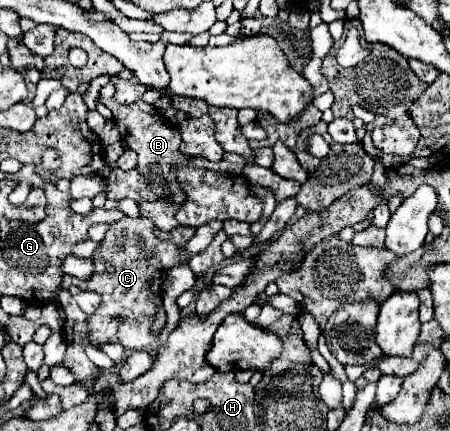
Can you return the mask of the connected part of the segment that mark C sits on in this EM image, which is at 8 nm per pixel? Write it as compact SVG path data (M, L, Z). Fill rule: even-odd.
M124 216L119 221L111 223L107 233L105 233L105 239L101 241L101 247L93 253L93 265L95 265L95 273L93 277L87 281L91 289L95 289L99 295L101 295L101 305L99 309L93 313L93 315L85 315L77 303L73 303L73 297L71 293L67 291L67 285L71 283L67 277L71 275L65 275L61 287L59 287L59 293L55 297L55 301L65 309L65 323L63 323L63 333L67 337L67 353L65 353L65 367L69 371L73 371L75 375L75 381L85 385L85 389L91 393L93 389L93 383L97 381L97 367L87 359L85 355L85 347L89 343L107 343L107 341L117 341L121 343L125 349L155 349L157 343L159 343L159 333L157 331L151 331L151 325L153 321L157 319L157 309L163 305L163 297L161 297L161 277L163 273L167 271L167 267L175 267L175 265L185 265L185 261L179 259L179 253L181 253L181 247L173 245L173 243L167 243L167 241L159 241L155 235L153 235L153 221L151 219L143 219L143 217L131 218ZM137 235L143 236L143 247L137 243L137 241L129 241L129 239L136 239Z

